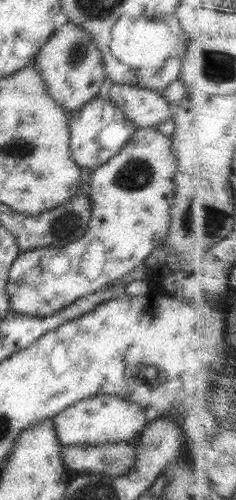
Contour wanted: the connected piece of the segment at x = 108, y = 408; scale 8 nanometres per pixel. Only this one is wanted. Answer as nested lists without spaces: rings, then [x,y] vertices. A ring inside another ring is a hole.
[[[102,394],[90,396],[77,401],[76,404],[60,411],[53,418],[56,426],[56,436],[60,444],[66,445],[94,445],[126,443],[128,440],[140,434],[148,421],[146,411],[136,405],[136,402],[117,396]]]

